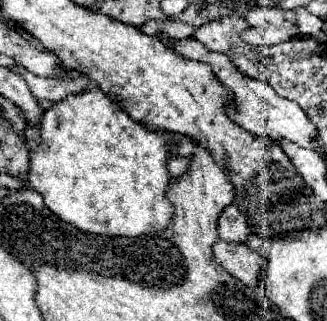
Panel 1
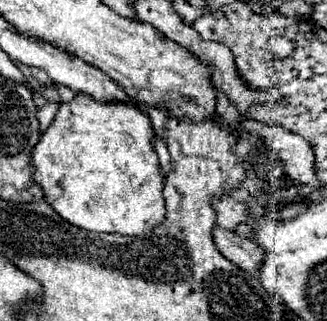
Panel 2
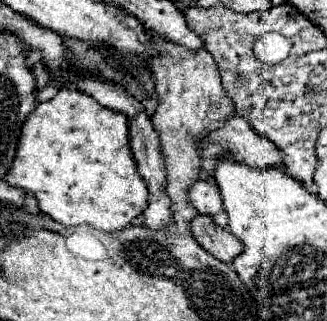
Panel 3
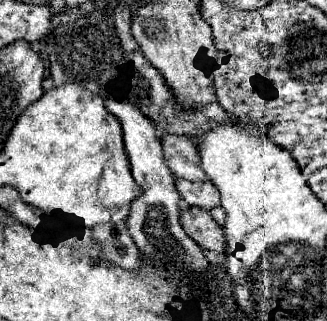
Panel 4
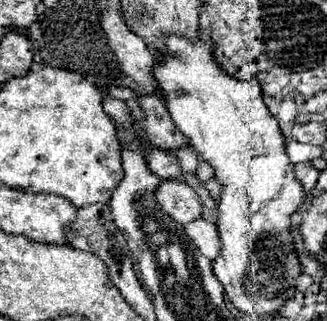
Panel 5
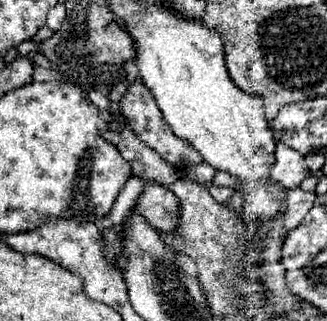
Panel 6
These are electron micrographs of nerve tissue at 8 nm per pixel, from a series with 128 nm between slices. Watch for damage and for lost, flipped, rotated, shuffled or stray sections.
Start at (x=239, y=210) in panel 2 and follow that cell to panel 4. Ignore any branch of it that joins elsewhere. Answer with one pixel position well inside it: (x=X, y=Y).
(x=206, y=195)

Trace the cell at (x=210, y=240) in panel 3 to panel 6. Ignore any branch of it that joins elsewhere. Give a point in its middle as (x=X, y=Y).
(x=159, y=206)

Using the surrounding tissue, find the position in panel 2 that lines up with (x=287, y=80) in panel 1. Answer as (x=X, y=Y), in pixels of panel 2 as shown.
(x=295, y=79)

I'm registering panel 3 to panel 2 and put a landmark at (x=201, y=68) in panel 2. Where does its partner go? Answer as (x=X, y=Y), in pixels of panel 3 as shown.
(x=193, y=67)

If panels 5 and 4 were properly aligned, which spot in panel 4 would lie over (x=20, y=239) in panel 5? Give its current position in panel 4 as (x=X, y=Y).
(x=33, y=252)

